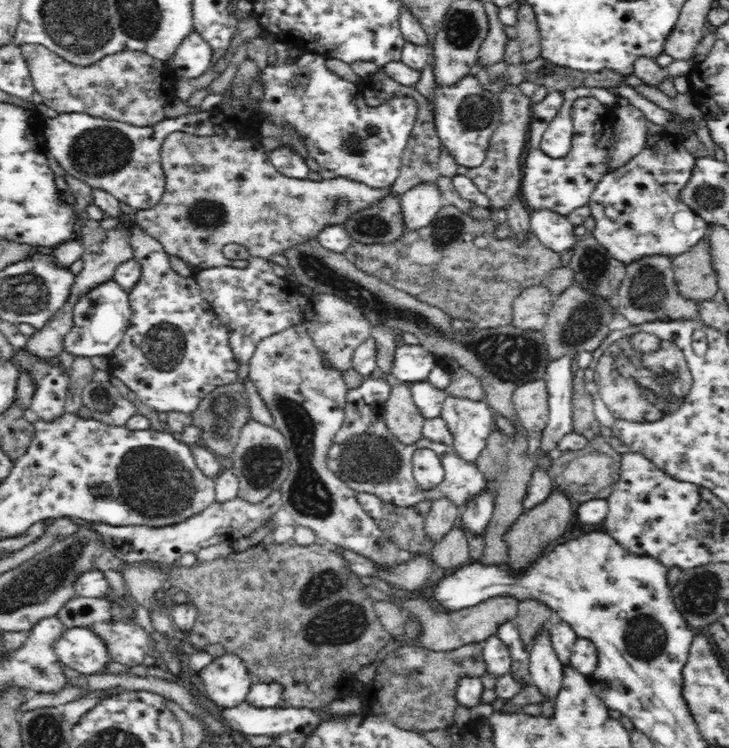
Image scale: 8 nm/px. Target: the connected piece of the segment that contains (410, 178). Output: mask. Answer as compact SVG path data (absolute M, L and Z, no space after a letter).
M415 87L410 88L410 90L406 92L406 97L407 96L410 96L410 99L418 104L418 118L416 118L416 123L407 142L405 152L402 154L401 170L398 178L396 178L392 186L392 196L398 198L400 194L410 190L411 187L416 186L422 181L426 183L436 182L436 176L440 175L439 158L443 148L441 140L437 136L435 119L433 118L433 112L431 112L430 102L422 94L419 94L415 90Z

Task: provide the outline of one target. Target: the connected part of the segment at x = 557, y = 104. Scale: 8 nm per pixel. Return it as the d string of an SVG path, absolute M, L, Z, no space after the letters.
M550 91L542 102L534 105L533 123L530 126L530 149L529 154L526 154L520 196L529 210L548 209L566 217L574 209L587 204L598 182L611 171L607 149L610 140L615 136L615 112L612 107L600 103L592 95L577 99L572 108L572 134L567 139L571 150L565 158L549 158L541 150L541 140L564 102L562 91Z

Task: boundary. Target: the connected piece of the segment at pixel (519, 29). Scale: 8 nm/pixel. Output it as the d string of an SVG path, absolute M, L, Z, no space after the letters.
M522 2L516 6L516 14L518 14L518 22L515 26L516 40L520 43L522 62L529 63L541 53L540 29L536 22L536 13L530 5Z

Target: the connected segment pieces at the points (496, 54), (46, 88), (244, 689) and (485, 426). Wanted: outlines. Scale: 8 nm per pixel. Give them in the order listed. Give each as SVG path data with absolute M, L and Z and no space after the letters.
M484 2L484 6L489 27L479 50L476 69L502 61L504 48L506 48L506 42L508 42L508 36L504 31L505 24L498 17L499 6L491 2Z
M25 44L21 51L27 62L35 91L44 98L44 105L59 114L85 113L95 118L119 121L136 127L153 126L166 119L164 108L176 99L175 86L178 76L175 69L144 51L110 54L98 61L96 65L90 66L76 66L51 50L41 48L36 44Z
M234 653L214 658L198 675L204 689L198 694L200 700L209 700L218 708L230 709L247 702L248 692L254 685L247 663Z
M447 395L440 416L449 425L450 433L453 434L452 446L458 455L461 455L468 462L476 463L477 458L486 446L490 433L497 430L495 414L496 412L486 400L477 401L461 396Z

